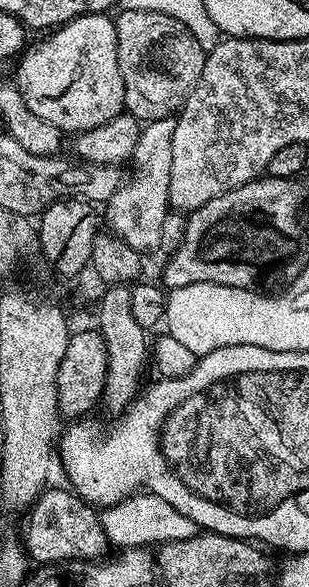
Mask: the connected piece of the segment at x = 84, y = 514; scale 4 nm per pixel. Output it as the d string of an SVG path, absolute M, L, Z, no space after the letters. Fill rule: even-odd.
M45 489L44 493L27 511L28 523L24 526L24 539L22 545L31 561L36 564L67 564L69 562L87 562L100 560L109 553L108 537L100 523L97 507L79 498L71 489L64 490Z

